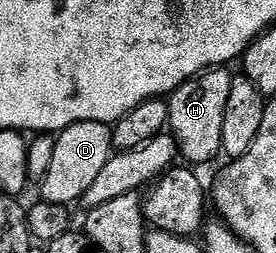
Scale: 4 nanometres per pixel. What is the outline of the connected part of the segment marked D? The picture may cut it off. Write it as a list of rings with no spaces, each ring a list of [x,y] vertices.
[[[81,121],[58,132],[53,149],[53,162],[49,164],[49,173],[45,173],[41,180],[42,202],[78,204],[83,195],[89,193],[89,185],[93,185],[93,180],[101,174],[101,169],[109,165],[112,154],[111,127],[106,123]]]

